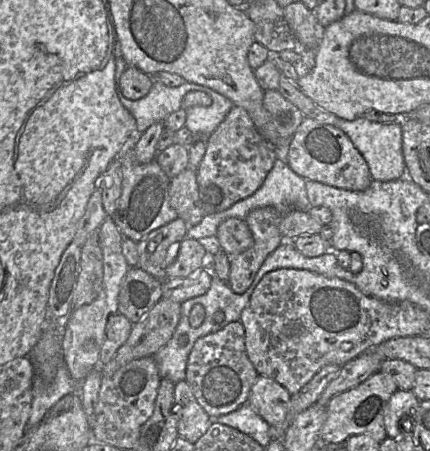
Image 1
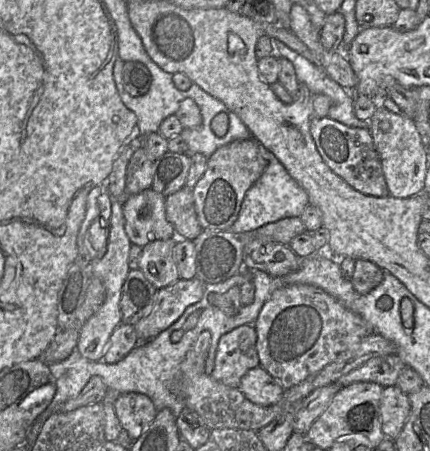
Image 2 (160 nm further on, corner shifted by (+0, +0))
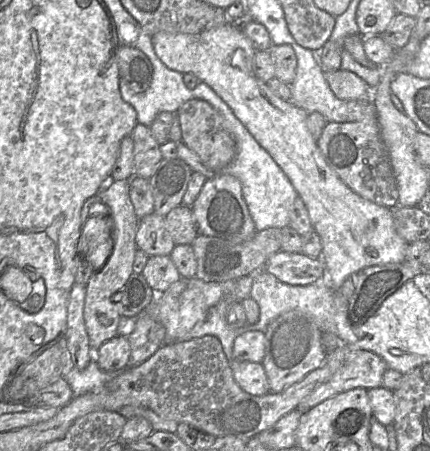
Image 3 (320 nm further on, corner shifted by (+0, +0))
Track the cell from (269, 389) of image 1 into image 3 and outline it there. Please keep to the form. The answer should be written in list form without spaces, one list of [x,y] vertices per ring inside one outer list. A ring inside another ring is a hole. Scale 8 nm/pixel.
[[[233,360],[230,363],[234,380],[247,393],[261,396],[270,392],[262,363]]]

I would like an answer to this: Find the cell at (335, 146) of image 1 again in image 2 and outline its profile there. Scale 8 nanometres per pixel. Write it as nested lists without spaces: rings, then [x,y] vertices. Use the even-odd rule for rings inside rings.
[[[327,116],[313,117],[310,132],[325,163],[351,187],[366,195],[376,197],[389,195],[382,164],[369,128],[349,127]]]

